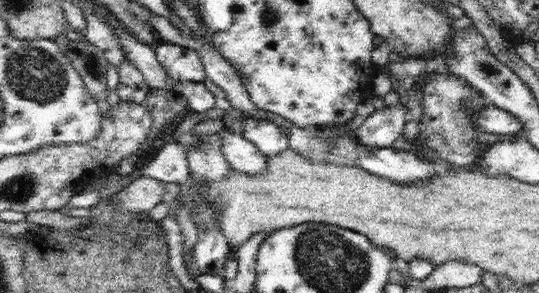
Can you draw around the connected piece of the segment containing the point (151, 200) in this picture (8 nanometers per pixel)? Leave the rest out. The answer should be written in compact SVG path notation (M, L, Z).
M140 178L109 199L117 212L148 213L161 203L163 188L156 179Z

